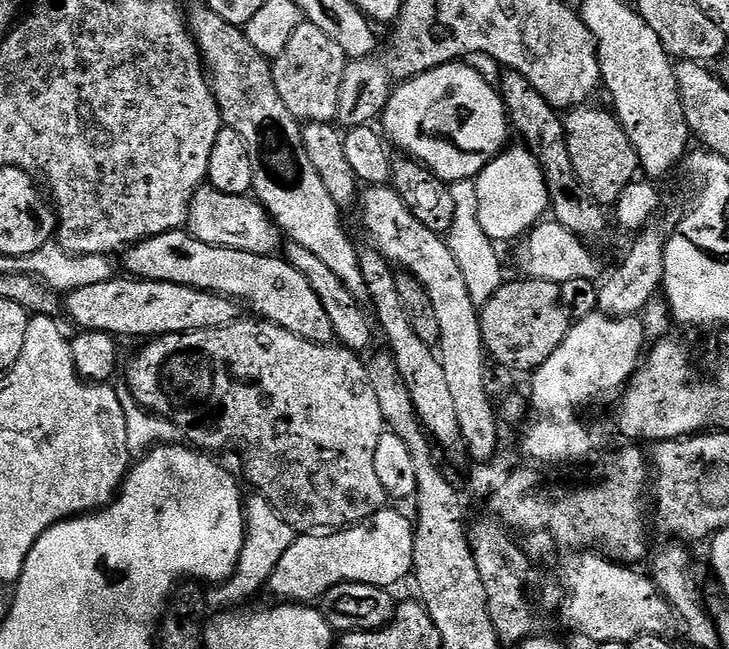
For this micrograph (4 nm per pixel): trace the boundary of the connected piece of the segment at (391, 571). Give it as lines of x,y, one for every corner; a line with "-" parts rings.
385,510
371,520
354,524
347,528
329,531
327,534
300,534
282,556
282,562
268,579
266,588
277,596
280,602
295,602
311,605
323,601
328,591
339,584
369,584
389,590
395,589
399,580
409,579
416,563
416,533
411,519
407,520
400,512

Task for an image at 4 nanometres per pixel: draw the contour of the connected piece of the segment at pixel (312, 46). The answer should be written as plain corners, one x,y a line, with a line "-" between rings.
302,22
290,42
286,42
286,50
271,61
274,86
278,90
278,98
286,102
286,110
294,119
307,123
326,123
338,117
338,98
342,94
342,78
348,65
348,55
329,38
318,26

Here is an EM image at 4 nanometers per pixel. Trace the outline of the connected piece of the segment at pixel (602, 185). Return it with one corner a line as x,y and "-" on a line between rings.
592,102
581,104
564,116
566,145
577,178
586,182
600,205
612,206
637,179
640,159
615,112
608,108
595,108
594,105

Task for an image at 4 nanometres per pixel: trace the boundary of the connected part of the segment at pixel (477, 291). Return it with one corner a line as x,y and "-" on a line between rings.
458,180
451,185
454,194
454,222
452,229
446,234
448,248
454,254
454,262
458,262
458,268
466,278
466,288
470,290
470,298
478,306
490,302
501,284
505,283
504,264
500,261
500,252
497,245
482,230
482,222
478,222
478,194
476,193
476,181

